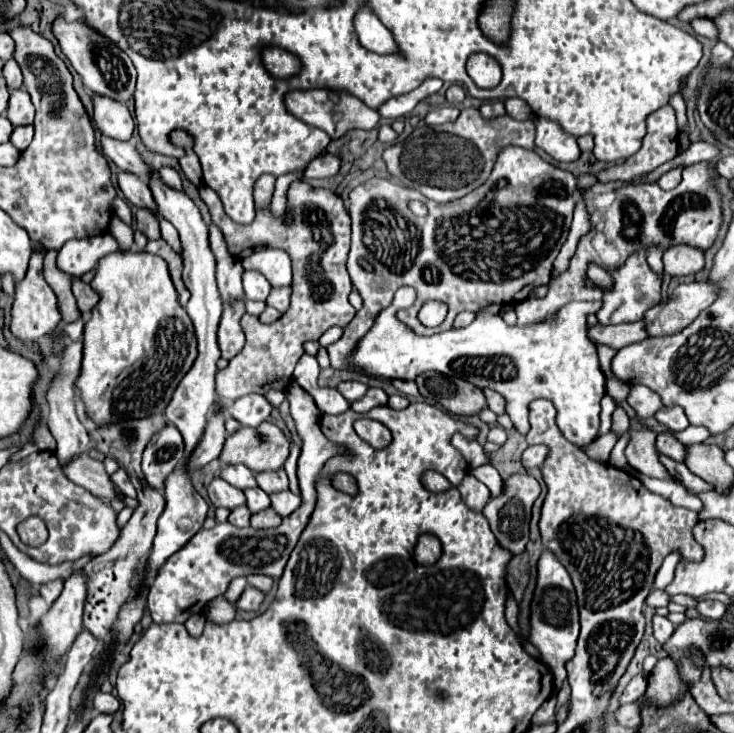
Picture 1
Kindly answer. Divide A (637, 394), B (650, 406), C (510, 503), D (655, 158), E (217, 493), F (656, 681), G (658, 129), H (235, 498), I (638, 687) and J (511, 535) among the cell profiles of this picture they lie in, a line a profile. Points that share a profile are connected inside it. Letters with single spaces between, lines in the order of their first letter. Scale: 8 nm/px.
A B
C J
D G
E H
F
I

